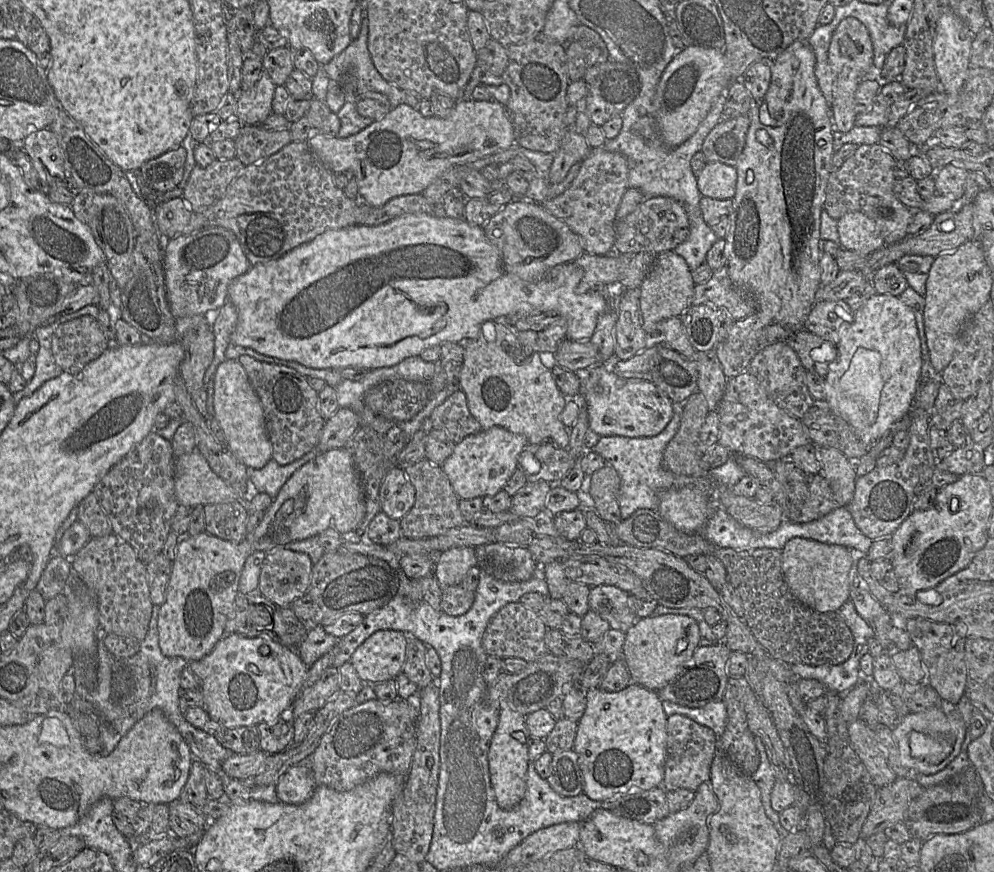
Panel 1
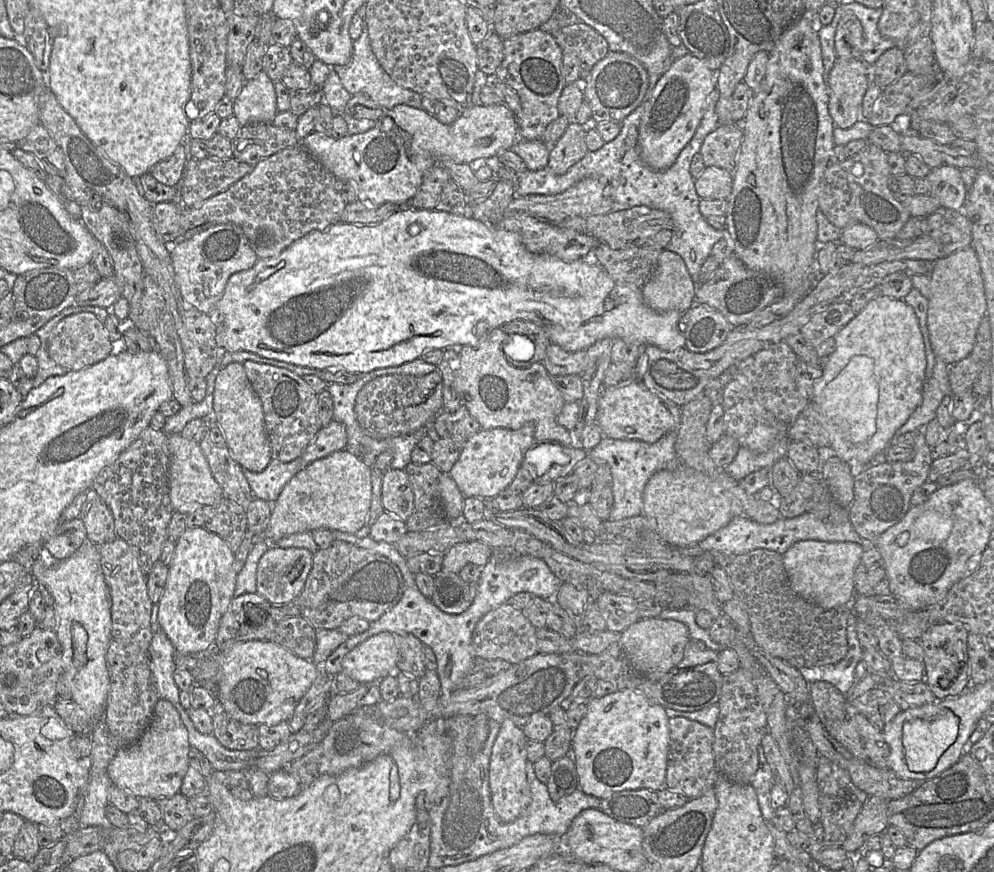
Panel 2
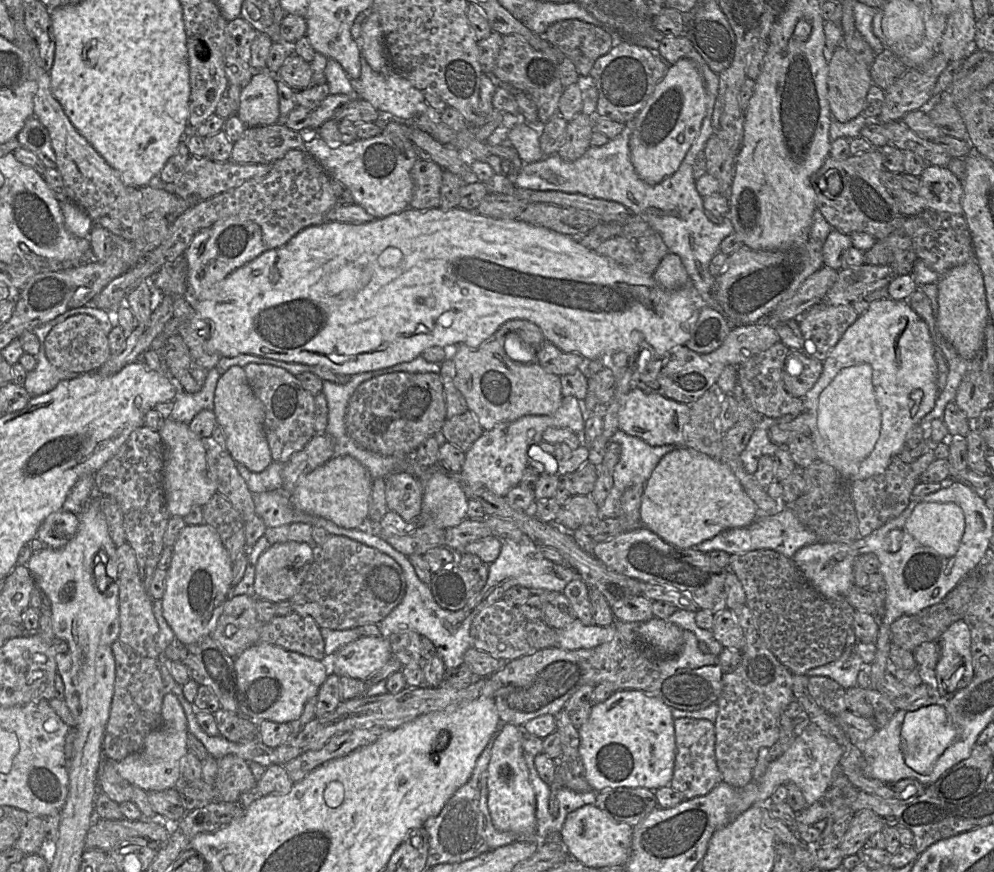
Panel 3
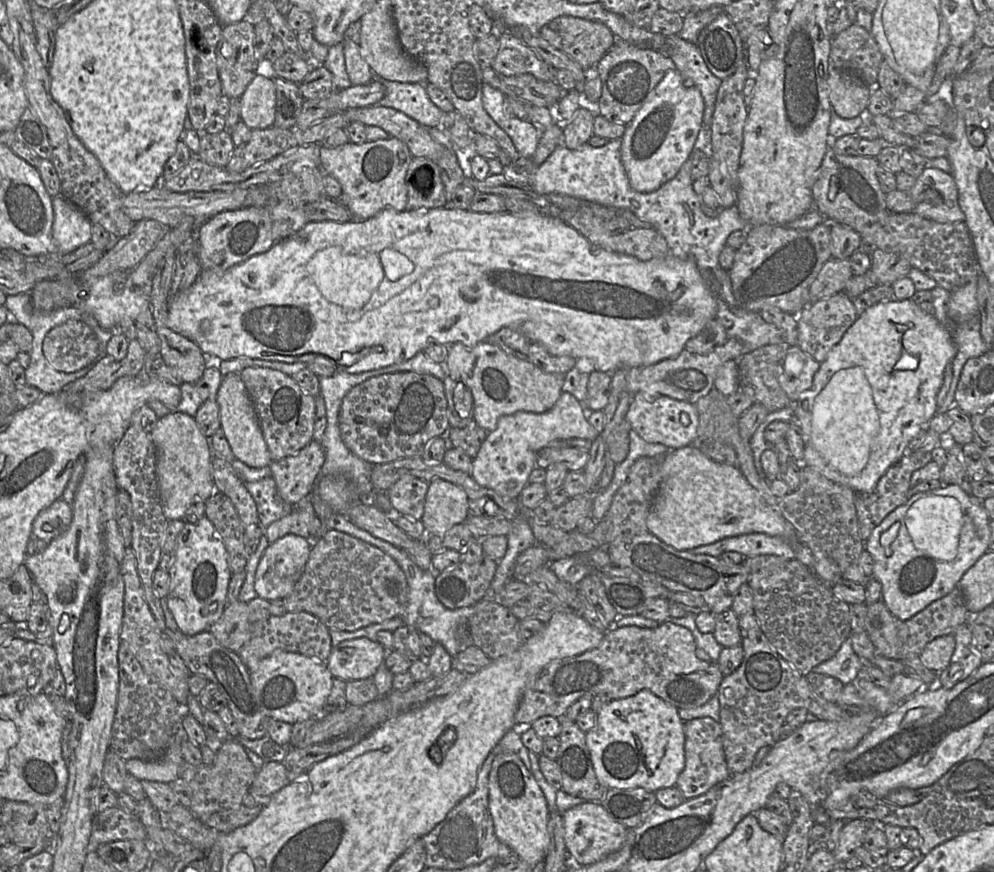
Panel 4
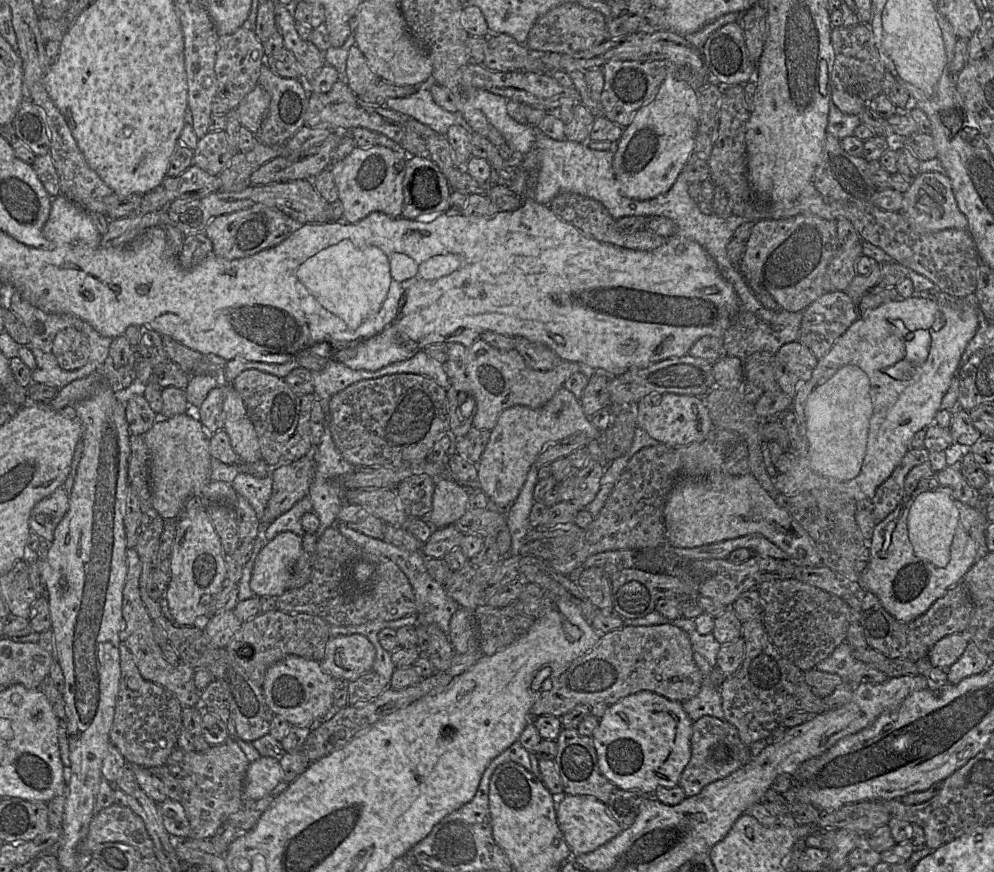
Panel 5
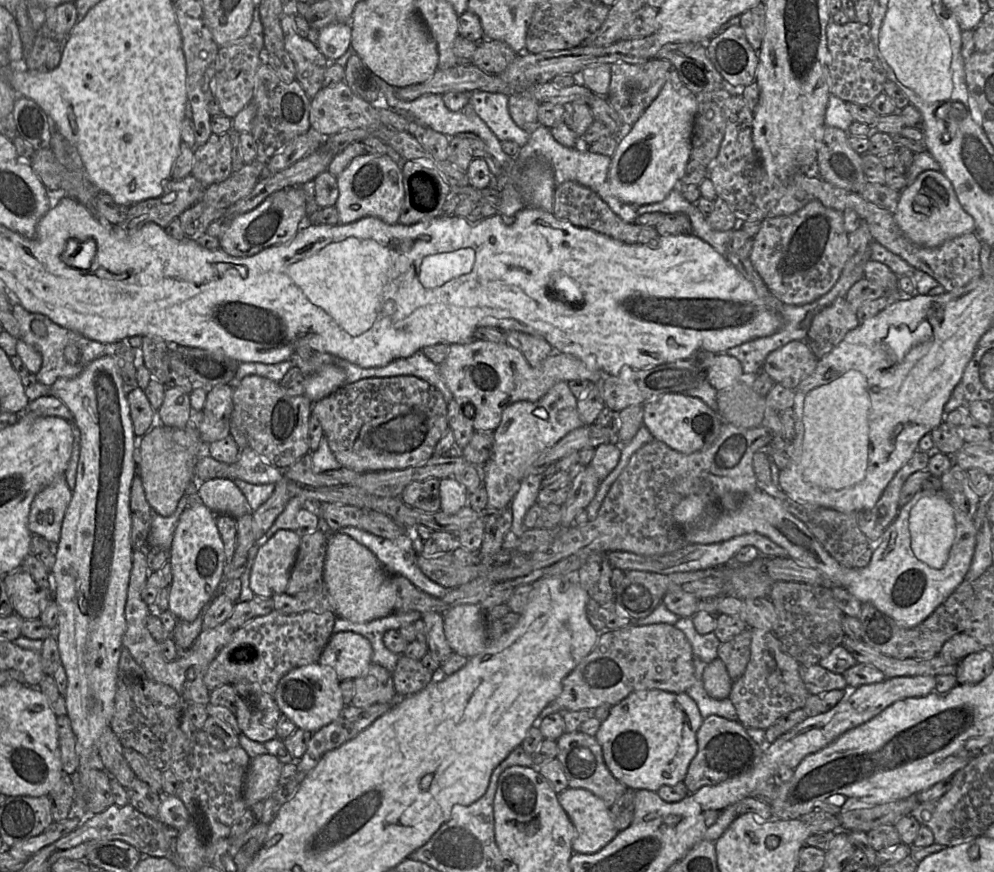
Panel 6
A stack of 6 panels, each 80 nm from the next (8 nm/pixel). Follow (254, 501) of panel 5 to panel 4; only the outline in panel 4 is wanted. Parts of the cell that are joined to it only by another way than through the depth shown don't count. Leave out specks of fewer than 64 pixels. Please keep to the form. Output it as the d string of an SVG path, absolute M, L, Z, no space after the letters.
M270 476L244 485L257 507L258 518L262 527L289 515L294 506L285 502L279 495L276 483Z

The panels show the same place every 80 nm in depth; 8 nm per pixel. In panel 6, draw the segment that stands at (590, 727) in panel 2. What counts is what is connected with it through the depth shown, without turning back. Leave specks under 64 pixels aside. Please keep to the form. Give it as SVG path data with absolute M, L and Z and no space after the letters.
M639 690L610 708L609 716L601 722L595 738L602 747L605 764L618 781L628 789L656 792L662 786L673 786L683 782L689 764L697 753L696 736L703 720L696 702L686 692Z

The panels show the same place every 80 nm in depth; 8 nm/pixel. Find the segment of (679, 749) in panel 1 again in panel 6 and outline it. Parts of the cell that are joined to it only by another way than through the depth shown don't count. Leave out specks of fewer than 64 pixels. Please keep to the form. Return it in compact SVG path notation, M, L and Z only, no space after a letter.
M717 715L708 716L697 731L697 753L691 760L683 783L689 793L703 786L719 784L729 778L752 769L760 760L763 747L758 745L738 721L731 721Z

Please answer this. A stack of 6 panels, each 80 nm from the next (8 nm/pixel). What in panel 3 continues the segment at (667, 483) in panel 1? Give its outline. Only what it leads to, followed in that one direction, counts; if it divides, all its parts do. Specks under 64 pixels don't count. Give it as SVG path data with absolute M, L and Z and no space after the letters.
M618 430L611 441L621 446L621 455L612 473L613 487L603 505L599 507L601 520L616 518L620 499L626 489L637 484L646 484L660 460L678 447L651 446L641 438L631 436L622 430Z

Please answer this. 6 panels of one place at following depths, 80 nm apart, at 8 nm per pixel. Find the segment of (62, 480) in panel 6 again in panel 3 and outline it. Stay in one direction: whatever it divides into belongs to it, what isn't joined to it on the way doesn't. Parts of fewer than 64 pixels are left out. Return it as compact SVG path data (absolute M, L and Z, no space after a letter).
M60 509L43 520L36 537L47 547L60 549L76 535L78 527L79 515Z

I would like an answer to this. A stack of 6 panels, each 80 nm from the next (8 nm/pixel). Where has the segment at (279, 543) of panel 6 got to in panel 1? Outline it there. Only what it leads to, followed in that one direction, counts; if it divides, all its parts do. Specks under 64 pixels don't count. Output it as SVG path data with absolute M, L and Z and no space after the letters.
M284 547L266 552L258 591L278 607L289 607L308 590L313 564L310 557Z

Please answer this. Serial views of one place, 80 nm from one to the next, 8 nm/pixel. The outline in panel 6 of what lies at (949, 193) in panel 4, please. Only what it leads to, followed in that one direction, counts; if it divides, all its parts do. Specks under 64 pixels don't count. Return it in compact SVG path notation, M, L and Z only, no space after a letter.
M927 170L900 192L894 218L903 233L914 243L928 248L938 247L958 236L975 233L975 222L961 206L952 183L941 172Z

